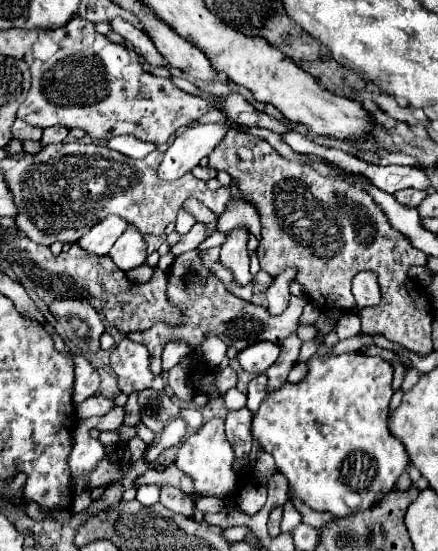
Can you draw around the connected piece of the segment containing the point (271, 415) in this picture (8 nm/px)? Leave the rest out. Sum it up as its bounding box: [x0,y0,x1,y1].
[252,353,410,517]

